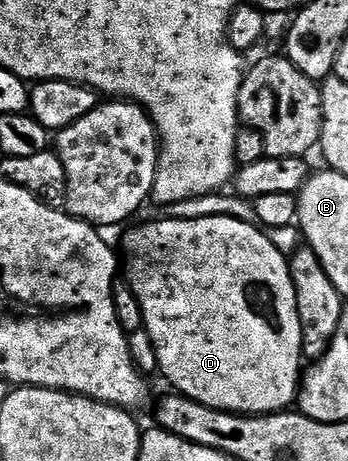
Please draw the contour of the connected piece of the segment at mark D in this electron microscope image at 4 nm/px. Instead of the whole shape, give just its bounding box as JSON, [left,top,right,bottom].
[121,215,304,415]

